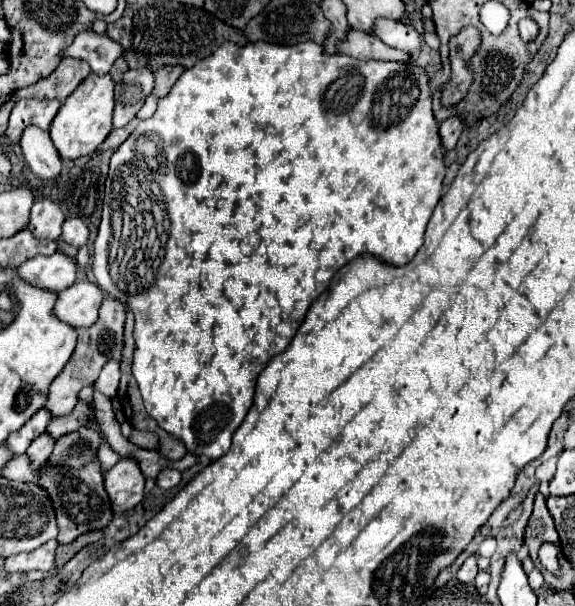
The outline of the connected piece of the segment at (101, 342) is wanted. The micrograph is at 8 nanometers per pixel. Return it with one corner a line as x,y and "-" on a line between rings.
106,298
106,302
100,308
100,318
94,326
88,328
76,328
78,330
78,346
70,358
70,362
66,364
66,368
62,370
62,374
52,382
50,392
48,392
48,402
46,408
54,414
54,416
62,416
62,414
70,414
72,408
78,402
78,392
86,386
92,386
102,370
102,366
108,362
108,358
112,360
122,360
122,348
124,348
124,318
126,318
126,306
114,298

